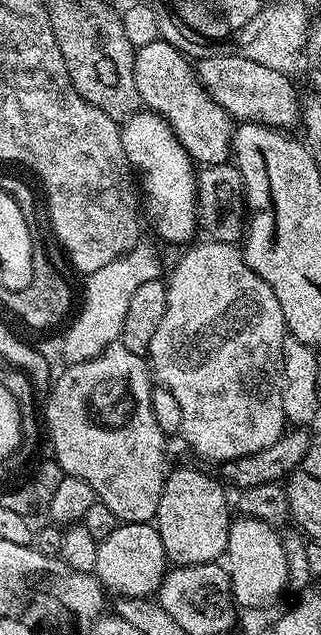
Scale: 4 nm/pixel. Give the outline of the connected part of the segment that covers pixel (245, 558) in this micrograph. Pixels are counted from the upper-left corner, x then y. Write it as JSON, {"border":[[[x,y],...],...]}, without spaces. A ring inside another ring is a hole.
{"border":[[[233,517],[223,561],[232,581],[232,597],[237,607],[249,606],[256,610],[259,606],[270,605],[280,593],[288,590],[286,552],[282,548],[281,531],[270,524],[262,524],[262,520]]]}

